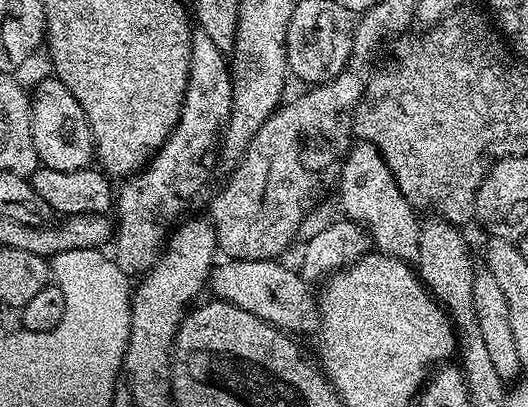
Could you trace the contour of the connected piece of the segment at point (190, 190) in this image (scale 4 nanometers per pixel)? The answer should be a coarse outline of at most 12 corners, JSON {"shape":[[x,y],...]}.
{"shape":[[192,33],[176,127],[114,199],[140,277],[205,185],[232,108],[225,52]]}

